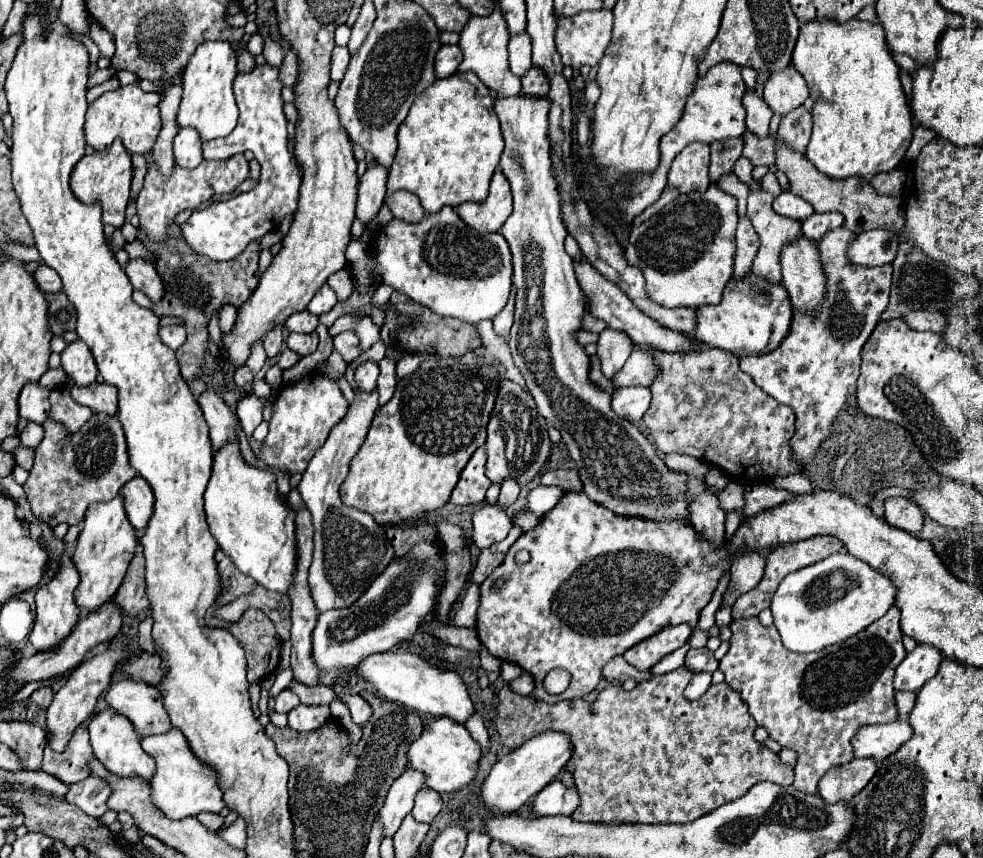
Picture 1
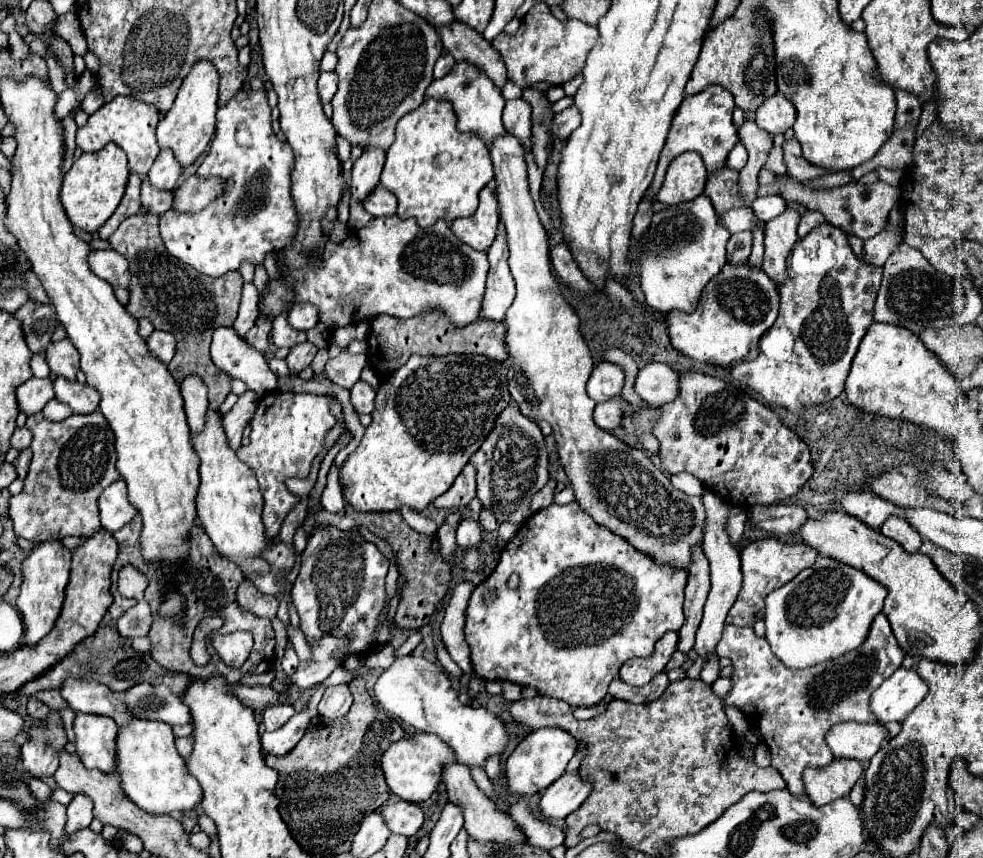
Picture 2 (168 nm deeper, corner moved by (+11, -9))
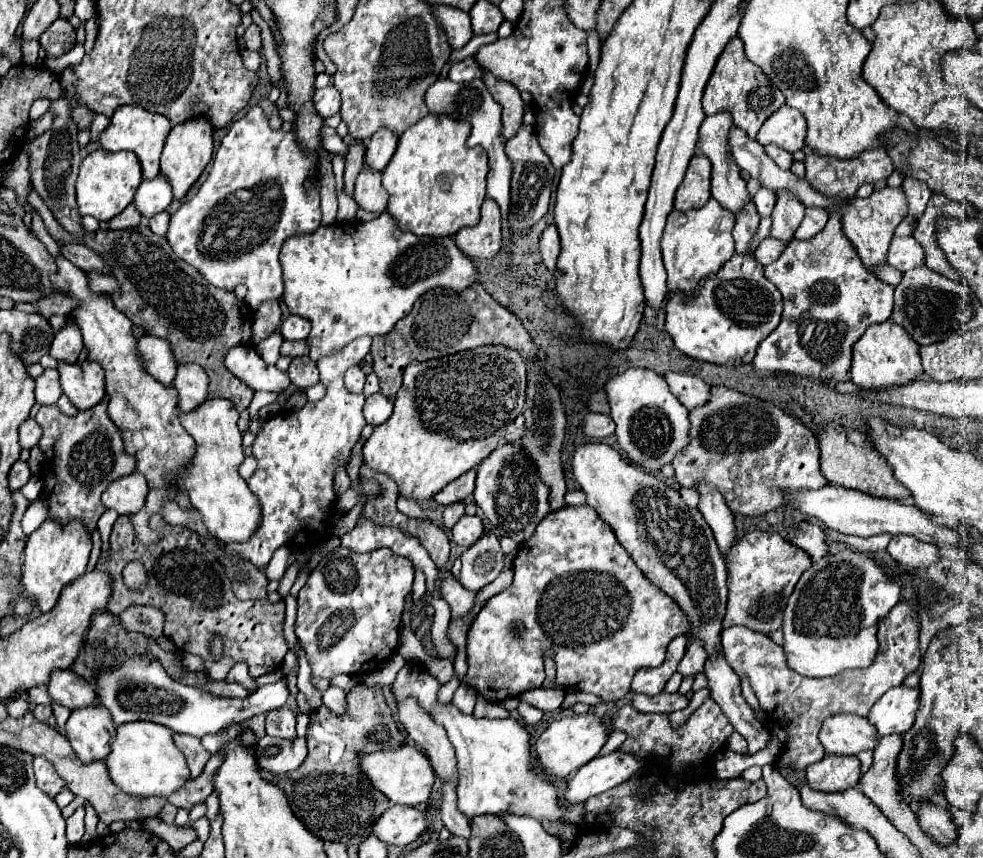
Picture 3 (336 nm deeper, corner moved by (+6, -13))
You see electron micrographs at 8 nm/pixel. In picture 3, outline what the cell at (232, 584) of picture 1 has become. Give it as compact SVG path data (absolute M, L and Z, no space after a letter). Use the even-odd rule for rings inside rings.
M117 518L111 532L109 556L101 556L97 562L97 568L103 568L113 580L107 610L111 614L121 614L131 604L155 606L161 610L165 614L165 636L183 652L201 656L211 680L223 680L237 662L245 662L253 678L283 664L289 650L281 626L285 620L285 602L279 600L277 604L271 604L267 598L247 602L237 600L223 566L209 550L205 550L195 532L185 526L163 526L159 532L161 540L157 544L141 544L135 538L129 518ZM133 560L141 562L147 570L149 582L141 590L129 590L121 576L127 562ZM211 636L223 638L223 654L217 660L211 658Z

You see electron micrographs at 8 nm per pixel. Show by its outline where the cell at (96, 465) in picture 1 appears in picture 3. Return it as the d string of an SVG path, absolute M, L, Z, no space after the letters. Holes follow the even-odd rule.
M103 398L91 410L79 410L75 416L65 416L59 406L41 406L35 420L43 428L39 448L43 454L43 480L45 488L41 500L49 506L49 518L67 524L75 518L85 522L89 530L95 530L97 520L105 512L101 494L105 488L121 476L135 470L135 456L125 452L119 428L107 414L107 398Z

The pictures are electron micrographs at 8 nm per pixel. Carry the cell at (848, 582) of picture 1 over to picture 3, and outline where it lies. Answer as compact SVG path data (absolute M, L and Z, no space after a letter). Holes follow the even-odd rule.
M841 550L837 554L827 554L815 562L799 578L793 594L789 596L787 608L783 612L783 634L785 634L785 656L787 664L803 676L835 676L843 670L867 668L877 654L877 628L879 622L889 614L889 610L901 600L901 586L891 572L869 558L863 552Z

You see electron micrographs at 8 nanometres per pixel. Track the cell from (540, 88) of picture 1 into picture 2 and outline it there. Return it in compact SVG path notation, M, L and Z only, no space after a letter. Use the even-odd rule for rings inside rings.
M506 100L504 128L518 136L526 148L530 148L530 104L526 100Z

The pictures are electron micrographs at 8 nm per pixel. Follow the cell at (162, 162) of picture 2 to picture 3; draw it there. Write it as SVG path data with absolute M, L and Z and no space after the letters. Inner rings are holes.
M157 176L153 180L143 180L135 194L135 206L143 218L151 218L167 210L171 200L173 200L173 192L163 176Z

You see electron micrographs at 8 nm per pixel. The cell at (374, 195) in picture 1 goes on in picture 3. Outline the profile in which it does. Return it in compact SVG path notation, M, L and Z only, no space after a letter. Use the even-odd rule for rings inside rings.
M383 128L377 130L369 144L367 144L367 152L365 152L365 162L373 168L373 170L385 170L385 166L389 164L395 148L397 148L397 134L391 134L391 130Z

